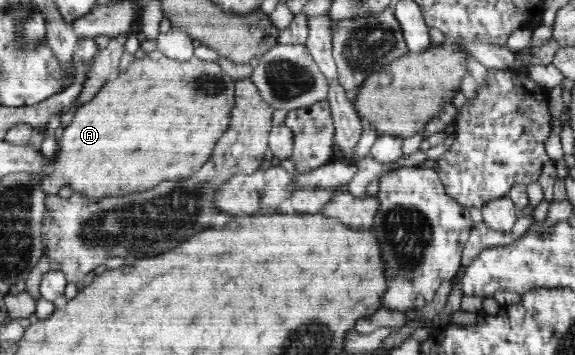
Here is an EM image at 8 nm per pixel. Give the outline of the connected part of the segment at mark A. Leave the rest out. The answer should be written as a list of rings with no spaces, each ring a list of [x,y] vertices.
[[[159,49],[146,53],[144,58],[136,58],[122,74],[113,80],[106,81],[85,105],[77,108],[73,121],[70,121],[71,123],[64,128],[63,137],[58,141],[58,150],[53,159],[55,171],[46,178],[42,178],[40,183],[42,190],[45,194],[55,195],[61,188],[70,187],[87,199],[101,199],[101,197],[111,197],[111,195],[124,196],[127,193],[135,193],[135,191],[147,191],[147,189],[153,189],[155,185],[159,185],[161,181],[177,182],[188,179],[191,173],[196,173],[199,167],[203,167],[203,163],[211,155],[211,149],[213,149],[211,145],[221,137],[221,133],[229,125],[229,115],[231,115],[231,109],[235,107],[234,83],[235,81],[229,74],[222,71],[217,61],[199,61],[199,58],[193,56],[193,59],[189,59],[189,63],[177,63],[177,59],[167,58]]]

